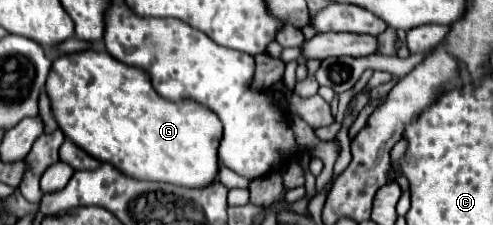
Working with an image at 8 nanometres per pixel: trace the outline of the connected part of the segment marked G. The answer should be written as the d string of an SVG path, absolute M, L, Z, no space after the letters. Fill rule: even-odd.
M90 49L82 53L62 55L52 63L46 91L52 101L54 117L64 131L80 149L92 155L98 161L114 165L124 175L142 181L174 183L178 187L208 187L218 177L218 143L222 139L220 119L206 107L184 101L174 103L160 97L152 83L150 75L138 67L130 67L114 59L104 49Z

